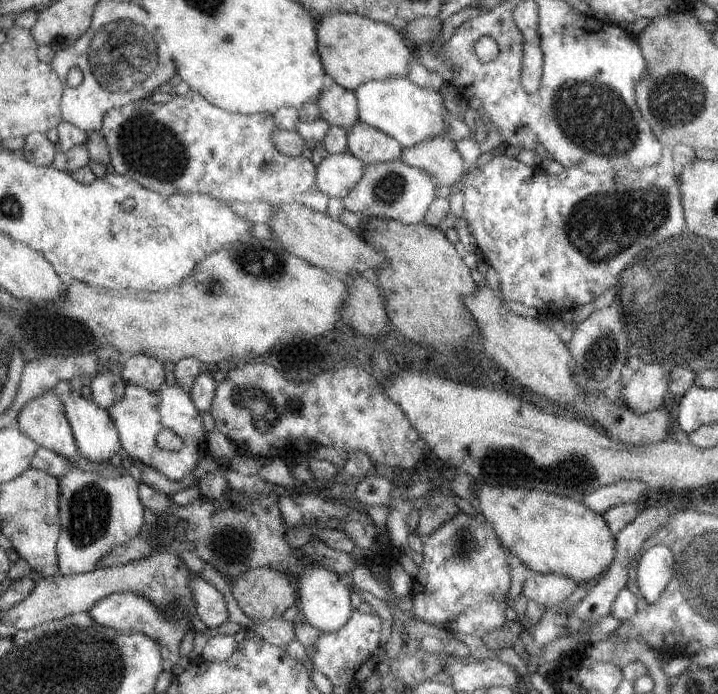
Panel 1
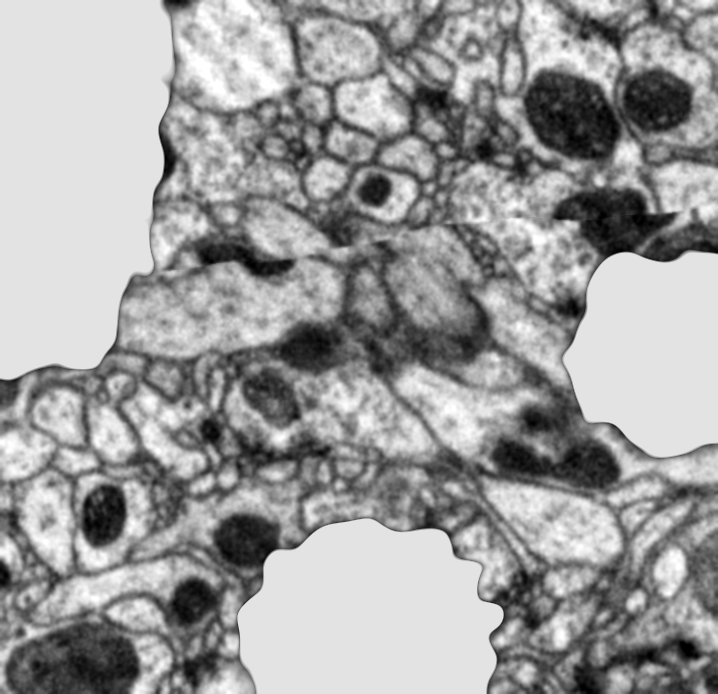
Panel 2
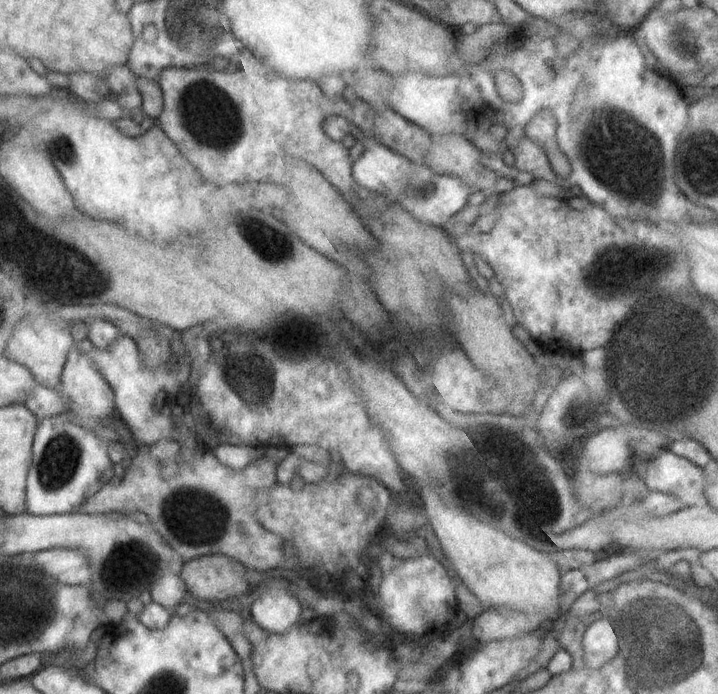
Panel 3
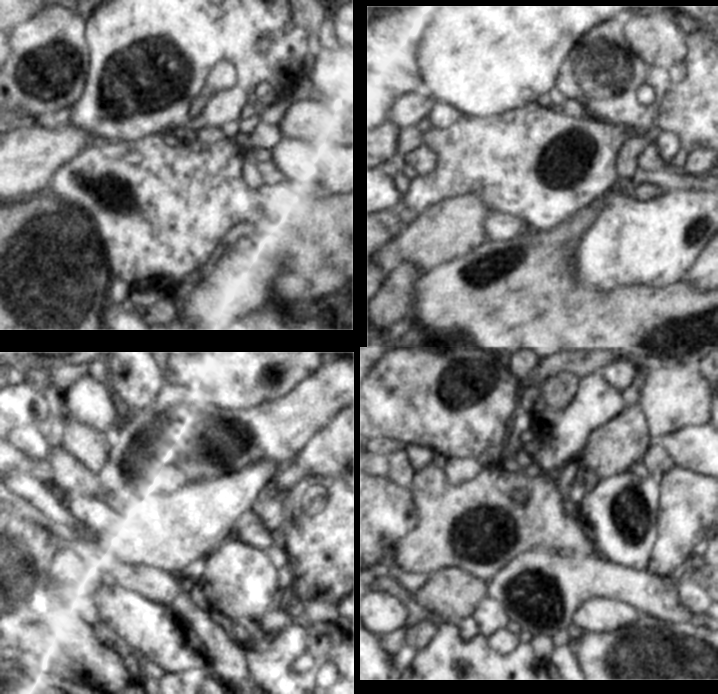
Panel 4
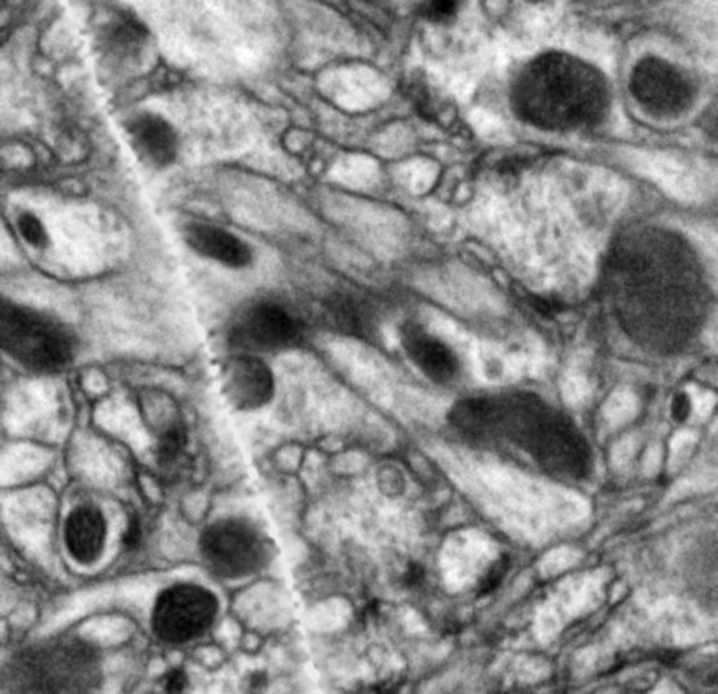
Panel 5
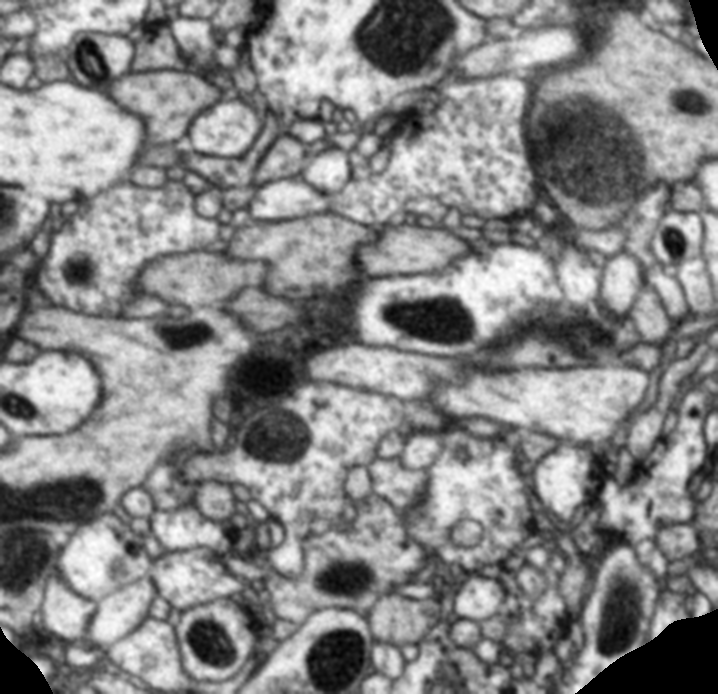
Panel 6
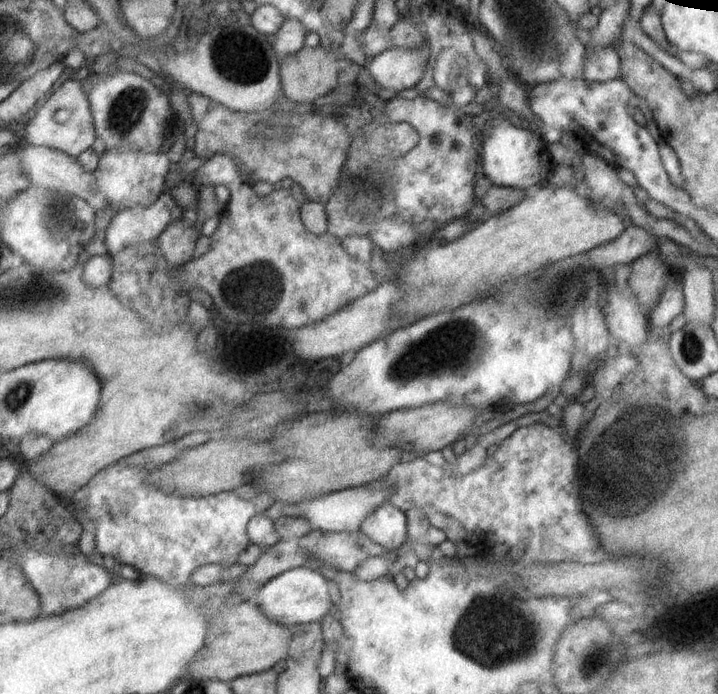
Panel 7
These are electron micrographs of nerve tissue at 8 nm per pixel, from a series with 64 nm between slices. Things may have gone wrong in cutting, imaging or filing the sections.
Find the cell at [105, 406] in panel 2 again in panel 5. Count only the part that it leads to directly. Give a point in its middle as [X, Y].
[99, 464]

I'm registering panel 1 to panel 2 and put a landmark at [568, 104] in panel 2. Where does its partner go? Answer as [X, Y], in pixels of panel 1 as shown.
[585, 102]

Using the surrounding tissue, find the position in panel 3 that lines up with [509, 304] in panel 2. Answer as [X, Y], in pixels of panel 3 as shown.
[492, 328]

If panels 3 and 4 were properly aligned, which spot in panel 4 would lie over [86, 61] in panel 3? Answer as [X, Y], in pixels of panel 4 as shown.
[699, 135]

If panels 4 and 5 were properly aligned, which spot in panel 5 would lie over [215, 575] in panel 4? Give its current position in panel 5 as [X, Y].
[489, 556]

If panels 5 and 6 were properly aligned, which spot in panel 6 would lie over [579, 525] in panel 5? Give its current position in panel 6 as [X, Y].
[645, 396]

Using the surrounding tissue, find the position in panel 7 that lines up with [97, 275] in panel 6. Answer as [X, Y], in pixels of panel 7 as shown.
[132, 497]

